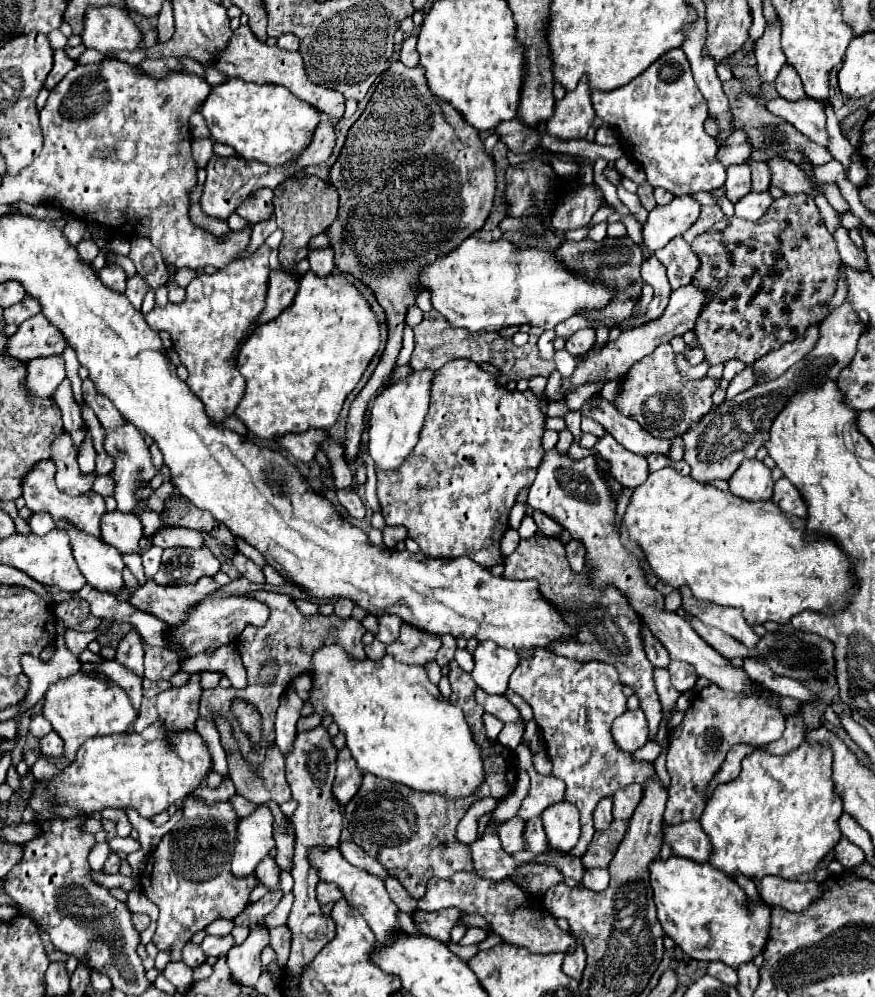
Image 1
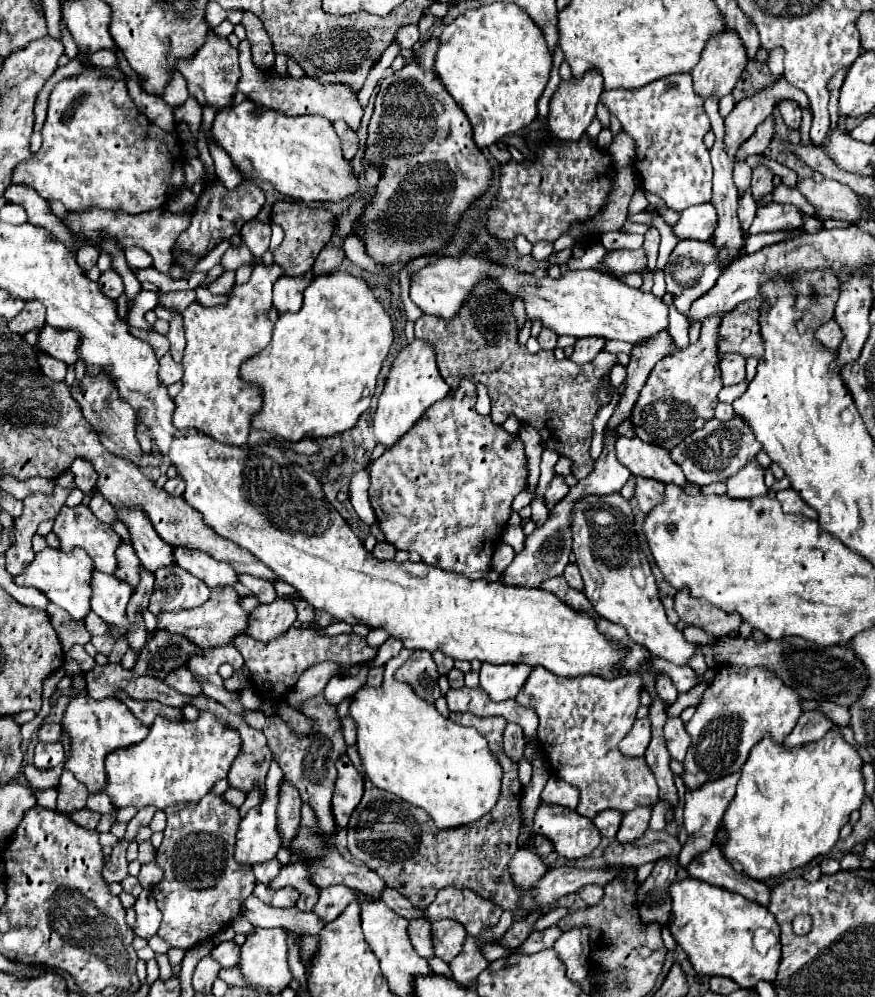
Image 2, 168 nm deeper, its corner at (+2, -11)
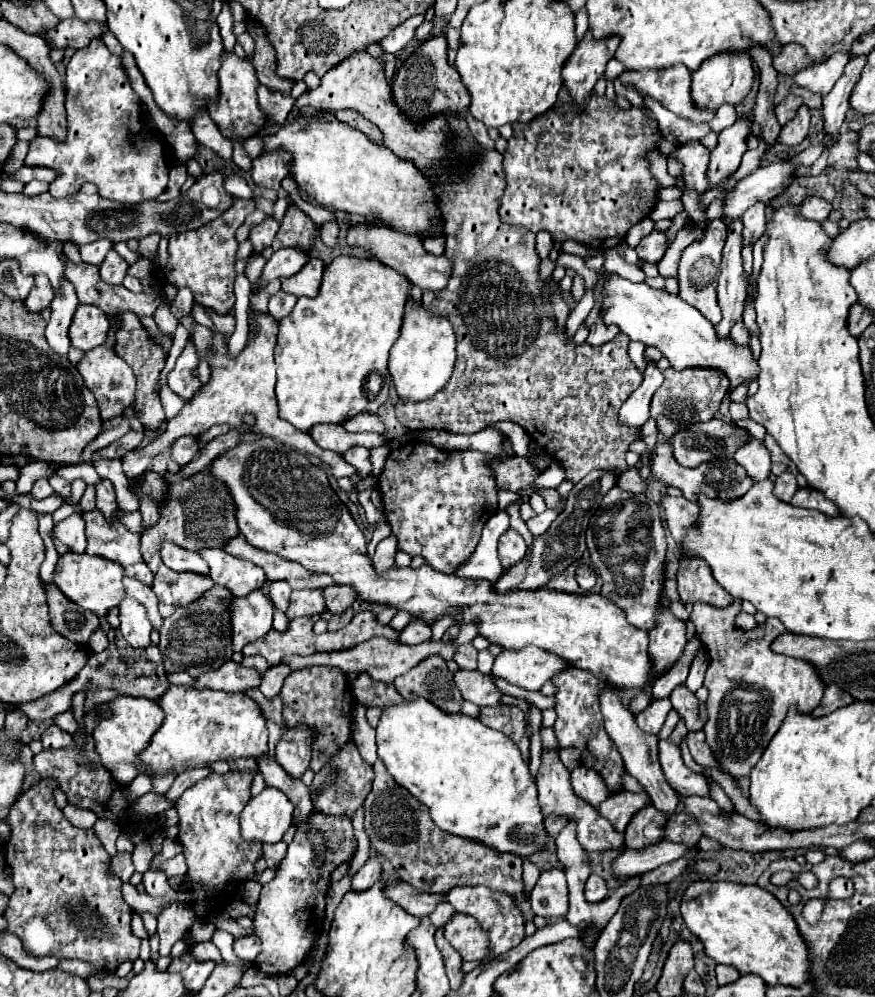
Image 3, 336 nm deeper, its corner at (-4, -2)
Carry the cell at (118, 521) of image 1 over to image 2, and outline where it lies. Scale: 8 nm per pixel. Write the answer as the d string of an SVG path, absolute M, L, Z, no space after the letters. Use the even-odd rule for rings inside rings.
M130 543L120 545L120 549L116 551L116 557L120 561L120 569L114 573L114 577L120 579L120 581L126 581L132 589L136 589L136 585L140 581L140 575L138 575L140 561L138 561L132 545Z

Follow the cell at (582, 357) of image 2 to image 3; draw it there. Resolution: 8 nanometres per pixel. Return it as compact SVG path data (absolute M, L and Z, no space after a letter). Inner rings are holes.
M596 322L592 328L590 328L590 334L588 334L588 338L586 338L586 344L590 344L590 346L602 346L602 344L606 344L608 340L612 340L614 336L618 334L618 328L614 328L614 326L604 326L602 322Z

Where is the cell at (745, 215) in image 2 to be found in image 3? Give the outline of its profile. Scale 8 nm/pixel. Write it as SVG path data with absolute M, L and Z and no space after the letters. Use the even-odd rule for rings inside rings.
M760 202L760 204L750 206L750 208L744 212L742 220L744 220L744 244L756 242L756 240L762 236L764 228L766 228L766 220L764 220L764 204Z

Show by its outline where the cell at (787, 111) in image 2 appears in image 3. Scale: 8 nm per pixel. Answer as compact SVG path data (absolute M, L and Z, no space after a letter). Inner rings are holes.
M802 106L802 108L798 108L794 120L790 120L790 122L782 128L778 140L780 140L782 144L796 146L796 144L800 144L800 142L806 138L808 126L810 126L810 110L808 110L806 106Z

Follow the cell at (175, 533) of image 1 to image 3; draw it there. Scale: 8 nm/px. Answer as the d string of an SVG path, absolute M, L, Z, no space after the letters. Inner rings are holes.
M204 548L200 554L210 566L210 576L216 584L228 588L234 596L246 596L250 590L266 582L262 568L242 558L230 556L220 548Z

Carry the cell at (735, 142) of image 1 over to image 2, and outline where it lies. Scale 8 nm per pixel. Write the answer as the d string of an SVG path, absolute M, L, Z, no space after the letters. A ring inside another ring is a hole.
M770 115L760 127L756 127L754 135L738 149L738 159L742 161L746 155L760 155L770 145L774 137L774 117Z

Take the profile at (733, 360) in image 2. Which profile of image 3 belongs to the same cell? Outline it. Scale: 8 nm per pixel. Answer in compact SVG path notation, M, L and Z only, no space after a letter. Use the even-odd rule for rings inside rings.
M742 320L734 324L734 328L730 332L730 340L734 340L734 344L742 344L742 346L748 346L750 344L750 332L742 324Z

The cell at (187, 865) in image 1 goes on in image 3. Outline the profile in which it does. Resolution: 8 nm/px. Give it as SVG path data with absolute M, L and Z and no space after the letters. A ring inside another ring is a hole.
M212 772L176 800L178 842L188 864L186 878L192 884L190 906L202 920L212 920L226 908L230 894L254 876L254 862L262 856L262 844L244 842L240 836L240 812L250 800L252 776L254 772L228 772L224 776Z

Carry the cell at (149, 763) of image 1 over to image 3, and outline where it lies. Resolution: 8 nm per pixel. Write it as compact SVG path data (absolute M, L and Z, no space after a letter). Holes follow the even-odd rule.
M172 686L162 698L160 708L164 710L164 722L152 736L146 750L140 752L144 774L158 778L164 774L180 776L186 770L210 768L214 762L234 762L238 758L258 758L266 754L268 730L258 704L242 692L218 692L218 690L196 690L194 686Z

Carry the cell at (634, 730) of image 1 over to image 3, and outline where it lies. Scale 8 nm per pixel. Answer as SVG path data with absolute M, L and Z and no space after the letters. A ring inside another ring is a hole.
M668 698L652 700L646 710L636 714L636 724L642 732L656 736L660 732L660 728L662 728L662 724L664 724L670 710L672 710L672 704L670 704Z

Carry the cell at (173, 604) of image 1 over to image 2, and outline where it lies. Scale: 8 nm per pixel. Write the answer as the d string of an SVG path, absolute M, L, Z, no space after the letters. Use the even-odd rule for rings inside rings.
M214 589L210 599L196 609L186 609L184 613L162 613L158 619L160 629L168 629L170 633L184 633L190 641L196 641L202 649L208 647L226 647L234 641L236 635L242 635L248 627L250 613L242 609L240 595L234 589Z

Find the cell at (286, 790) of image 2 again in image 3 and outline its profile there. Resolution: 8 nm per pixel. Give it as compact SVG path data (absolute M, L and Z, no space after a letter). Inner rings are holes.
M298 726L298 728L284 730L276 746L276 762L294 780L300 780L302 774L308 770L310 740L312 740L310 730L306 726Z

